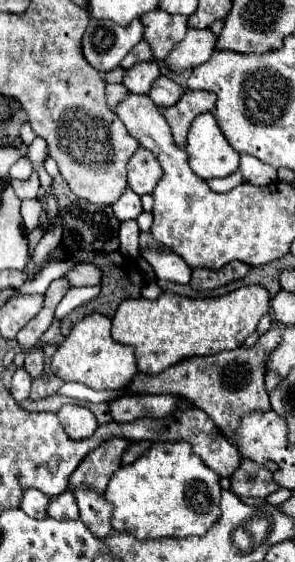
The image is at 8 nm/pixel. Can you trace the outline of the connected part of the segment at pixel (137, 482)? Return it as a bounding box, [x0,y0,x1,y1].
[104,441,220,541]

